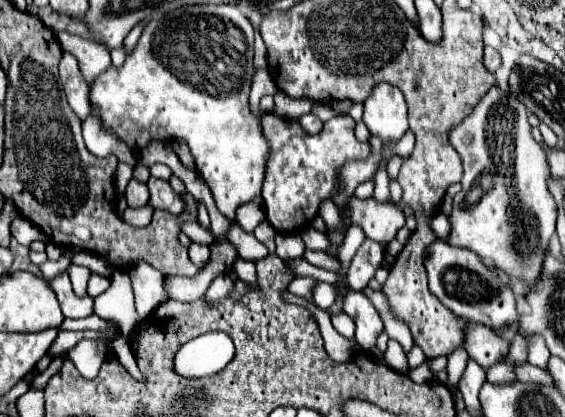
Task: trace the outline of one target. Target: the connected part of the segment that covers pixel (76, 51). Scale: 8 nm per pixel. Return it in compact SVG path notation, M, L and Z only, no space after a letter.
M58 32L56 36L62 50L76 56L80 64L80 72L88 84L92 84L92 80L98 78L98 74L102 74L112 64L110 52L104 46L98 46L96 42L90 42L88 38L74 36L68 32Z

